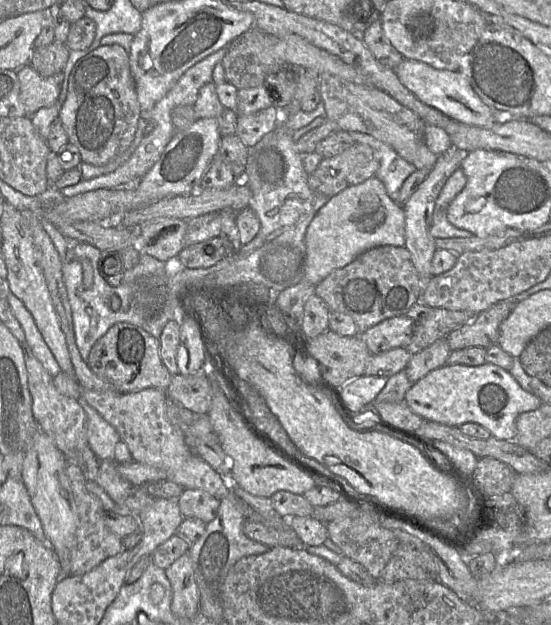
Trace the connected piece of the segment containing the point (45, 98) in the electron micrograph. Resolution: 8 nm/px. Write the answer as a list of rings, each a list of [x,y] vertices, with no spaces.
[[[28,63],[18,71],[17,75],[20,83],[20,100],[28,116],[32,116],[40,108],[51,106],[57,102],[64,71],[44,77]]]

